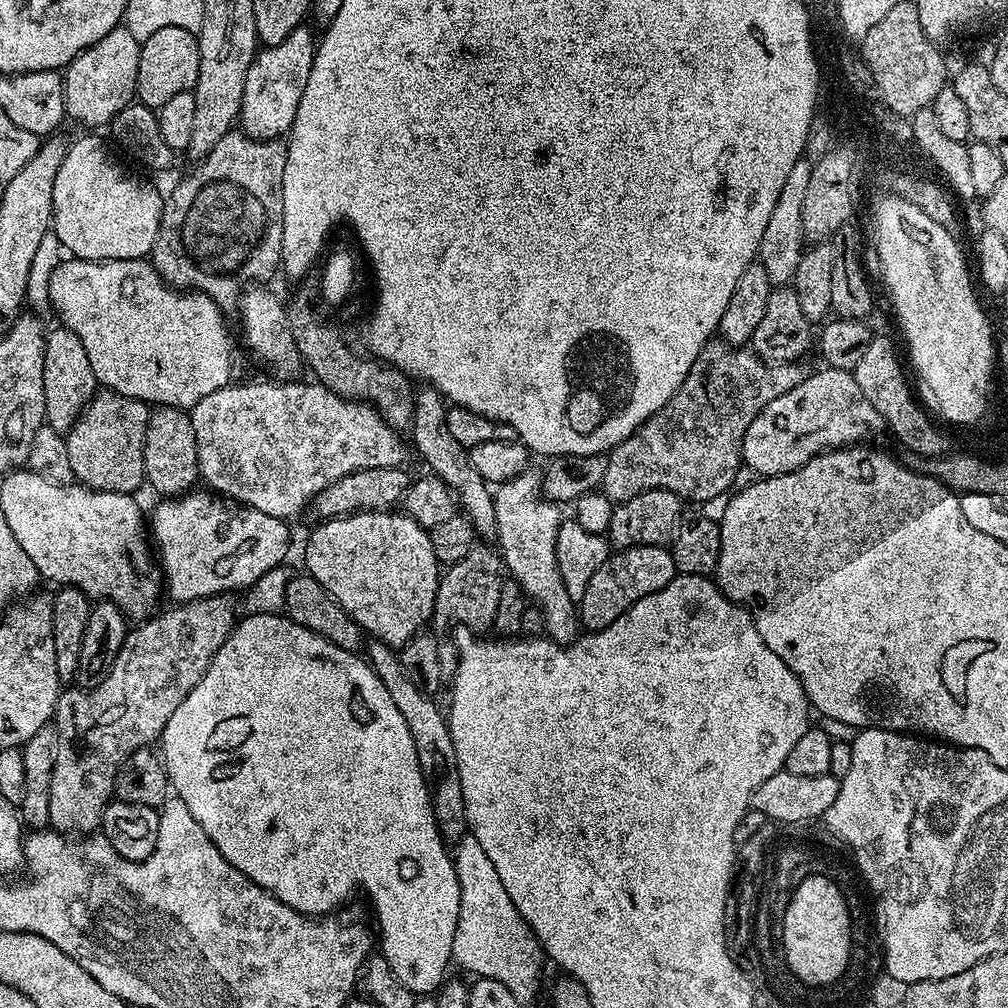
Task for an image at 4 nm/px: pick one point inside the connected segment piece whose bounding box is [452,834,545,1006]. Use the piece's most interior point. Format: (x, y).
(491, 940)

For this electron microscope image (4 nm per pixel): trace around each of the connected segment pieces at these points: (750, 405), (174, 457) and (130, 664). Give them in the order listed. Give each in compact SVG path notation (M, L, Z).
M713 339L698 354L670 402L607 453L602 491L616 504L646 490L670 490L684 502L718 499L742 469L742 442L750 422L774 398L782 398L805 380L810 372L802 365L769 364L747 347Z
M156 406L149 411L144 443L144 479L160 498L175 498L197 487L198 446L194 438L192 417L183 408Z
M228 594L207 596L197 600L186 600L177 603L176 608L165 612L157 611L151 618L145 619L133 627L118 650L118 658L110 666L106 678L94 687L72 686L72 689L61 691L56 703L54 727L56 729L56 757L54 770L50 778L50 814L48 823L55 831L80 838L92 834L100 827L104 808L113 799L116 791L116 775L120 764L139 748L155 745L164 735L166 722L170 714L182 706L182 698L198 686L206 674L214 654L226 642L238 619L238 604Z

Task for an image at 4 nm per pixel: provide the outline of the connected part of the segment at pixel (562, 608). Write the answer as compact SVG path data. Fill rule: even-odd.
M525 470L495 489L492 497L496 519L495 539L500 540L498 551L511 579L517 580L524 595L542 610L547 639L556 644L571 644L582 625L577 601L570 598L570 590L566 590L566 582L562 582L562 570L558 570L556 543L562 523L561 509L551 500L542 498L541 473L532 471Z

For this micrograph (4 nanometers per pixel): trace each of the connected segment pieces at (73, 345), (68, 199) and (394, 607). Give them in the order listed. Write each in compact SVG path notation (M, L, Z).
M63 326L48 328L44 337L44 361L42 362L42 394L44 395L44 418L47 427L64 434L84 413L89 400L96 395L98 385L90 358L86 358L86 346L74 330Z
M84 135L88 136L68 144L66 158L62 166L58 166L58 178L54 178L52 228L60 239L61 249L78 260L143 260L158 238L164 196L154 185L119 168L107 146L96 137L99 135Z
M377 510L375 512L354 512L351 516L337 516L334 520L326 520L317 523L317 528L308 536L308 545L304 548L304 564L307 575L310 575L320 583L326 590L330 590L330 594L342 606L342 610L346 610L346 614L350 614L350 618L354 618L354 622L358 622L358 626L363 628L369 637L378 639L384 644L389 644L394 649L403 648L404 644L411 636L417 635L425 627L424 624L432 616L432 611L438 608L436 603L436 595L438 594L438 586L442 575L442 565L434 554L434 546L432 545L432 537L429 529L424 528L418 522L414 522L414 518L405 516L400 510Z

